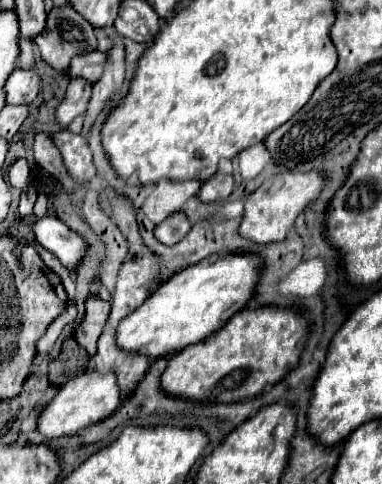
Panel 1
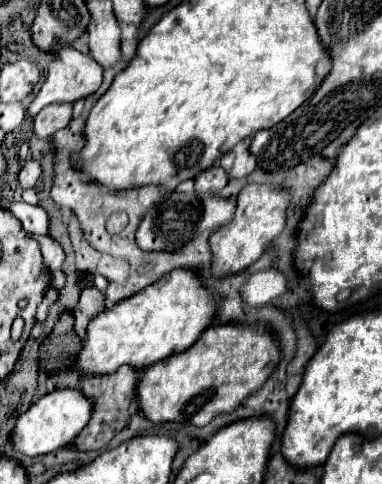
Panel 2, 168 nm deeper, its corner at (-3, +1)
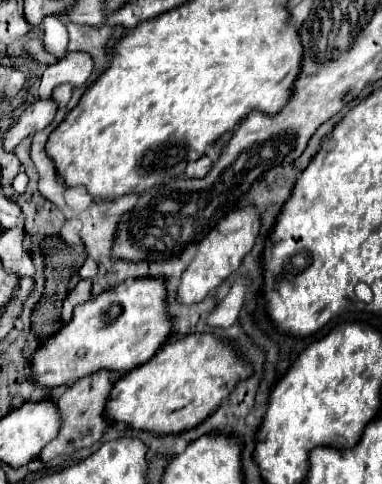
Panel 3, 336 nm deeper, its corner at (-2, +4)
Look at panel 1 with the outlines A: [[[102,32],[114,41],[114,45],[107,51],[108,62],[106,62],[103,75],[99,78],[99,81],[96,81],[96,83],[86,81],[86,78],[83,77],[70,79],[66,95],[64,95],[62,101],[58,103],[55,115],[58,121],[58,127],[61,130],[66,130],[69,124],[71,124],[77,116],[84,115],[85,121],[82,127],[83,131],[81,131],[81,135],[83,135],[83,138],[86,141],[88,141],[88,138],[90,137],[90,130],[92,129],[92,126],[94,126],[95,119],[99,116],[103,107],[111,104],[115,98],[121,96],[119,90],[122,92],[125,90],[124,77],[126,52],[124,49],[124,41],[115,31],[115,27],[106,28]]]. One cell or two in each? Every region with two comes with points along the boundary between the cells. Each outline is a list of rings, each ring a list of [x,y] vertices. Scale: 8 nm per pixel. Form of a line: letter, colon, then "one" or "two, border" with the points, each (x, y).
A: two, border (94, 83), (90, 99), (84, 115)

